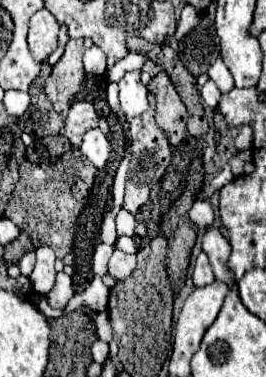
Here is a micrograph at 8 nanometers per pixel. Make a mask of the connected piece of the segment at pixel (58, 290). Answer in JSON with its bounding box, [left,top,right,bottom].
[47,273,73,309]

